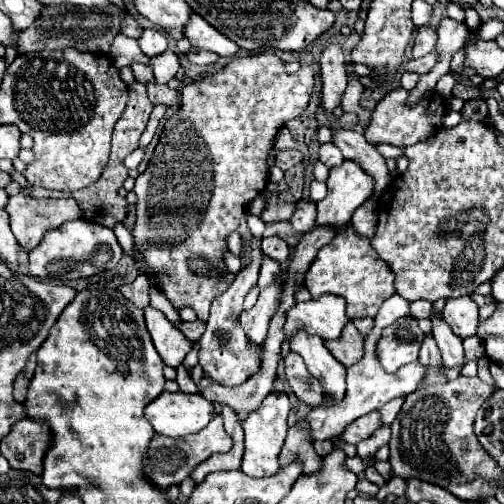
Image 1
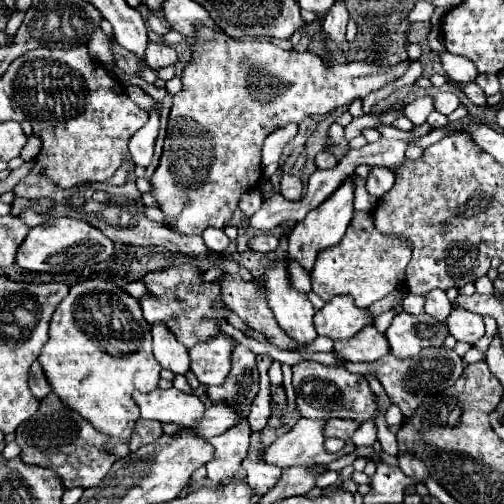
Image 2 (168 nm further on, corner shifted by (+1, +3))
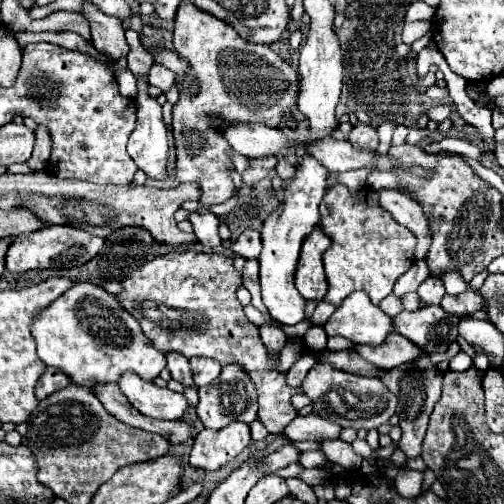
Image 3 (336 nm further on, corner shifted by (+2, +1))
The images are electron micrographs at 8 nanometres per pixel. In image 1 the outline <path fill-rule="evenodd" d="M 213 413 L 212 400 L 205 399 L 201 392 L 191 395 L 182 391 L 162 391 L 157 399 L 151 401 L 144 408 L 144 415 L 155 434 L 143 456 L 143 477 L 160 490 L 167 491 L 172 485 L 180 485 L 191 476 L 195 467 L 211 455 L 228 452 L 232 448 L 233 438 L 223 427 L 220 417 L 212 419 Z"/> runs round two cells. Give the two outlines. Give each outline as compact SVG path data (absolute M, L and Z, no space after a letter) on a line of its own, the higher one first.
M162 391L157 399L151 401L144 408L146 420L152 425L155 434L173 437L173 439L202 431L213 420L213 413L214 405L212 405L212 400L205 399L201 392L191 395L190 393L182 393L182 391L176 391L175 393Z
M220 417L210 421L202 431L173 439L164 435L154 434L143 456L142 474L143 477L160 490L167 491L172 485L180 485L184 479L191 476L195 467L206 461L214 454L223 454L232 448L231 438L223 427Z

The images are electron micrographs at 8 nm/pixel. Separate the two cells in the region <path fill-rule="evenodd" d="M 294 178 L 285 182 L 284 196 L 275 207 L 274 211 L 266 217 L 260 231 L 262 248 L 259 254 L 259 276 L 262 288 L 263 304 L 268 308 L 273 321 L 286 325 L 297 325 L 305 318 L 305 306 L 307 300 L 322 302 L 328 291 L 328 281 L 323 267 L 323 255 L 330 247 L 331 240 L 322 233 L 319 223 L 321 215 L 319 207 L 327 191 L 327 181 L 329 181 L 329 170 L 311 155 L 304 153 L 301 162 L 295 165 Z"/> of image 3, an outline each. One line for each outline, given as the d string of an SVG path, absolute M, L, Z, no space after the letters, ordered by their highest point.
M304 153L301 162L295 165L294 178L285 182L284 196L274 211L266 217L260 231L262 248L259 254L259 276L263 304L268 308L273 321L297 325L305 318L306 300L298 293L295 272L304 239L321 223L319 207L327 191L329 170L311 155Z
M316 226L304 239L295 272L295 285L304 300L322 302L328 291L328 281L323 267L323 255L331 240Z

